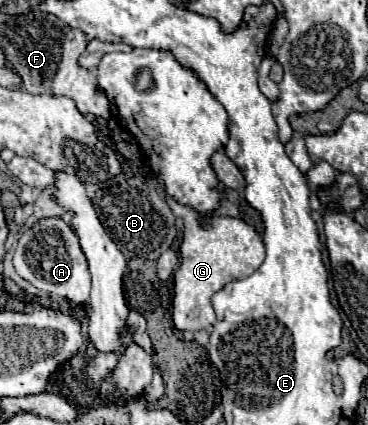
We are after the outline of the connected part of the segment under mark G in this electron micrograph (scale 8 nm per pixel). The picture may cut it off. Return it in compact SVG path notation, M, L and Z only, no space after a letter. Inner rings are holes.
M169 202L175 216L183 220L183 242L179 246L179 266L173 274L173 324L177 330L203 330L215 324L215 310L211 306L211 296L219 292L225 284L233 280L243 280L251 276L265 258L265 248L261 236L243 220L213 216L209 218L211 228L201 228L197 222L197 212L189 206L179 206Z

